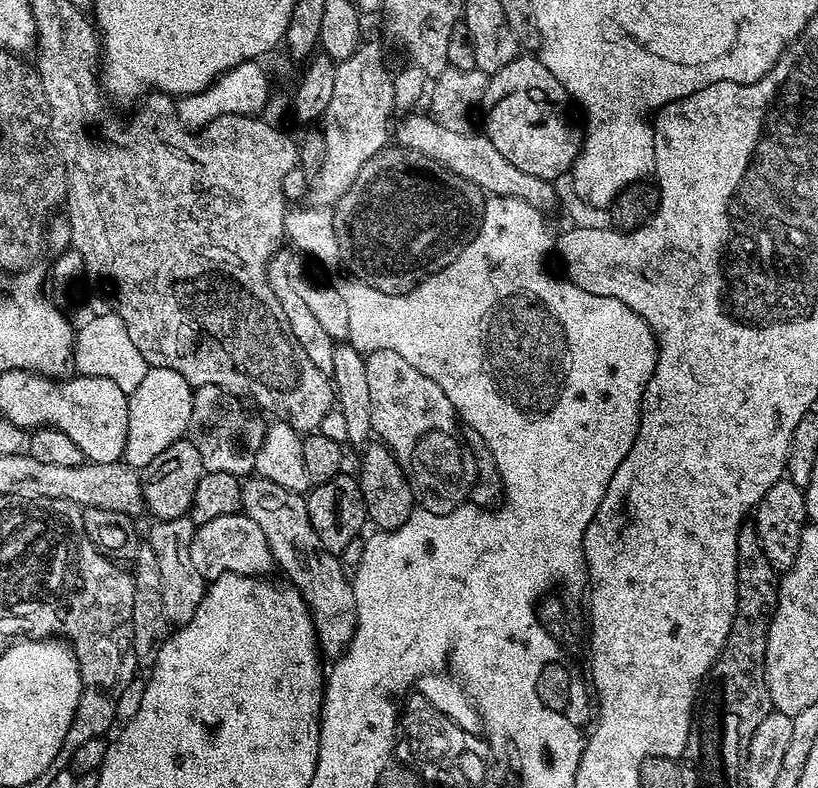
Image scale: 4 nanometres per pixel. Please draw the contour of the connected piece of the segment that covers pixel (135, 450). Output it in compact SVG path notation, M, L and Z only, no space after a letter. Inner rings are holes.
M149 367L146 378L128 397L129 430L126 433L126 444L123 463L131 468L143 470L162 450L166 450L174 442L178 442L188 431L190 414L192 413L193 387L178 374L178 370Z

